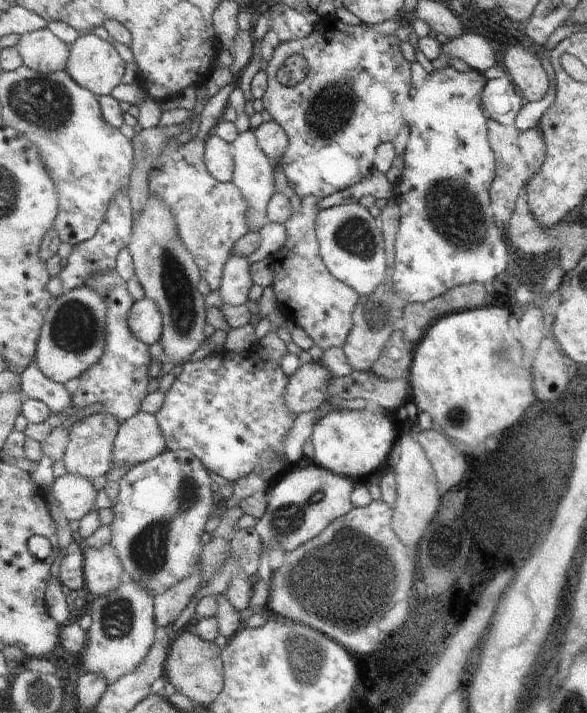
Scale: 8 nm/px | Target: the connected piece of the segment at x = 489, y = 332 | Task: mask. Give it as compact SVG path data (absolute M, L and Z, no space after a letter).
M499 306L469 310L443 316L429 329L426 337L414 345L409 372L412 401L419 412L427 412L451 442L477 447L487 438L501 434L523 420L525 412L537 402L533 386L532 360L525 356L523 343L509 328L511 312Z

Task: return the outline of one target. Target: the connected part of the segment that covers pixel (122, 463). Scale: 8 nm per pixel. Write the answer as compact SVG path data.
M137 413L125 421L114 442L114 468L131 468L168 450L167 440L153 413Z

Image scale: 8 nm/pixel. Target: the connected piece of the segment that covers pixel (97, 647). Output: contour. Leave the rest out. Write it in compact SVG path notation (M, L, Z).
M124 578L119 590L113 590L109 596L90 599L92 624L87 630L87 652L81 656L87 673L105 678L111 686L123 676L133 674L147 660L157 638L156 595L143 588L137 580Z

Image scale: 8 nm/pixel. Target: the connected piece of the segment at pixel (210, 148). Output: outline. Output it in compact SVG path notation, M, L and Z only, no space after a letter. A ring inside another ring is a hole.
M211 133L205 144L205 164L213 178L224 183L232 183L236 165L232 143Z

